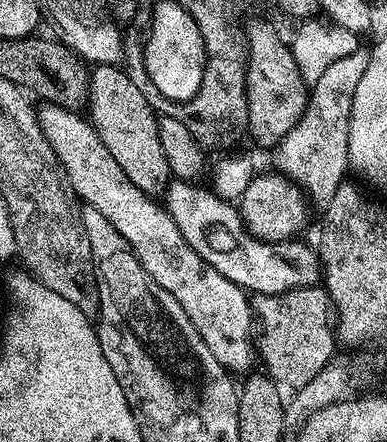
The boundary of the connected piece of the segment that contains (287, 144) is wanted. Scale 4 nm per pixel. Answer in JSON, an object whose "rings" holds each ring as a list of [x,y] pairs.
{"rings":[[[366,48],[355,49],[352,53],[344,52],[329,65],[325,75],[315,85],[310,86],[307,94],[307,106],[293,131],[281,139],[281,143],[273,150],[275,156],[274,168],[288,180],[294,182],[304,194],[309,195],[310,200],[316,201],[319,207],[326,207],[333,191],[337,191],[339,185],[344,184],[346,173],[349,173],[349,127],[351,126],[351,112],[353,111],[353,95],[357,91],[357,83],[361,83],[361,75],[369,67],[370,52]]]}

